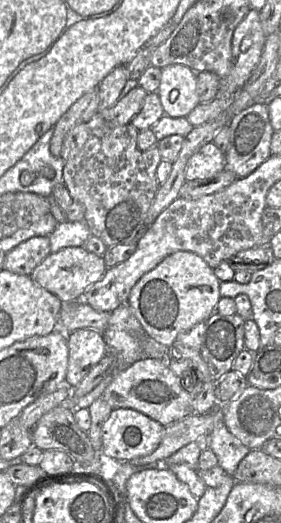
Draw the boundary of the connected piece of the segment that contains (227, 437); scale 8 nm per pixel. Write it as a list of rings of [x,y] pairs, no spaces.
[[[224,421],[216,426],[208,440],[209,449],[216,455],[218,465],[233,477],[238,464],[250,449],[228,430]]]

